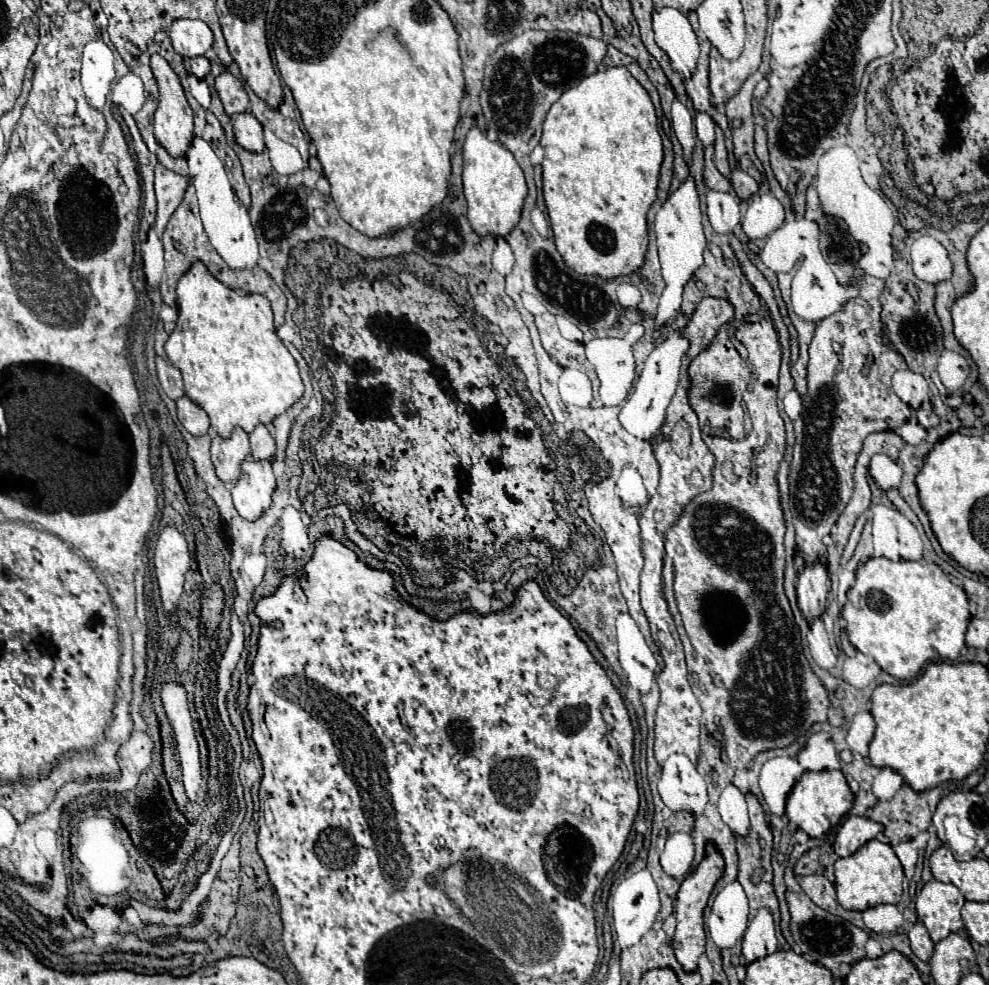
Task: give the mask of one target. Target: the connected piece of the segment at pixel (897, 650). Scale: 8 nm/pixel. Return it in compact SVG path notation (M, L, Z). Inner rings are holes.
M871 558L867 564L857 568L857 580L853 588L847 592L847 604L841 610L845 618L849 642L863 654L871 656L881 670L891 674L897 680L911 680L919 674L919 670L929 662L941 660L957 660L961 648L965 646L965 632L971 620L969 600L965 592L951 584L945 572L927 560L917 562L891 562L887 558Z

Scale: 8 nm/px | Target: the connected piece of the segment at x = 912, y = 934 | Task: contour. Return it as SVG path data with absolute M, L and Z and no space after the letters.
M917 922L911 930L909 930L909 940L911 940L911 950L915 952L915 956L919 956L921 960L929 960L933 954L933 940L929 938L929 932L925 928L923 922Z

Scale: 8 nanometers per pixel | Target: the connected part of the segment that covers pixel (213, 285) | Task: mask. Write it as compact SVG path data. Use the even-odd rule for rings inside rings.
M195 262L191 270L177 284L179 320L177 328L165 344L171 364L181 370L185 382L185 396L203 408L211 420L211 430L227 438L239 426L247 434L259 424L271 424L277 416L285 414L301 396L303 382L295 358L283 346L273 326L273 312L267 298L259 294L239 294L219 280L215 280L203 262Z

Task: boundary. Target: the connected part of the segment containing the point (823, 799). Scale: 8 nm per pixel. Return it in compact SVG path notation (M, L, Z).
M841 770L805 772L801 776L799 784L795 784L791 796L787 798L785 816L795 828L803 830L807 836L821 840L829 834L829 830L835 830L839 826L841 818L851 810L853 800L855 800L855 796L851 794Z

